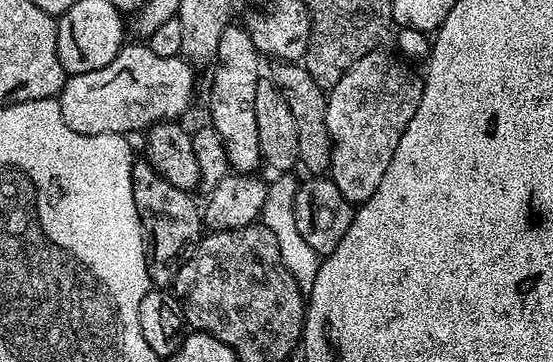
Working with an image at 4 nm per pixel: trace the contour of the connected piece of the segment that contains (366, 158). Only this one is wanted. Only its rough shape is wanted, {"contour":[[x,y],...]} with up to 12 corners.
{"contour":[[384,50],[330,89],[329,178],[377,194],[423,76]]}

